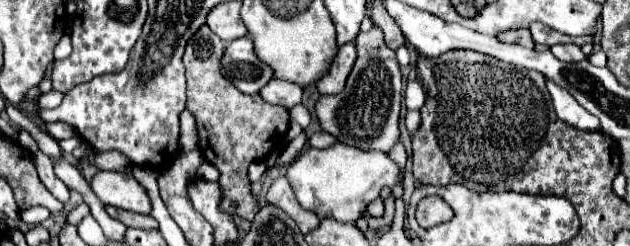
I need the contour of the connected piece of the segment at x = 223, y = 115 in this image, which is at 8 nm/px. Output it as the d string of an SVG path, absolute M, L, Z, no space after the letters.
M204 24L188 40L184 52L184 68L188 80L188 102L186 108L194 114L198 124L198 148L206 162L214 164L220 170L222 184L222 210L244 220L254 220L262 204L250 190L248 166L252 160L268 156L272 150L284 142L290 116L282 106L266 104L258 94L242 94L234 84L230 84L220 74L220 58L224 52L224 42Z

